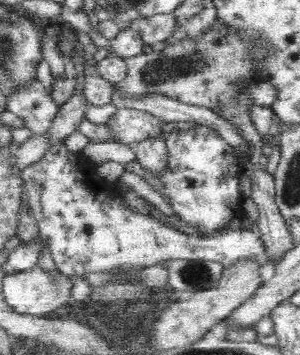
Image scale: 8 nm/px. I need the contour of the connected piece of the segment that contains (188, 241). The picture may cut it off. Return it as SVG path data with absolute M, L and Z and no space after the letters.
M65 139L49 141L49 147L45 147L44 157L41 160L27 165L22 170L22 178L25 180L24 191L31 209L31 216L36 219L40 234L49 242L49 252L55 260L57 267L63 275L81 275L88 272L103 272L117 267L117 265L157 265L166 261L178 259L197 261L220 261L224 266L231 265L233 261L252 255L260 263L269 262L263 244L259 240L259 234L255 229L225 230L221 233L213 233L211 236L191 236L174 229L171 225L162 223L149 212L143 213L134 205L129 205L122 194L119 182L106 180L97 172L101 164L93 164L82 153L73 153L67 149Z

